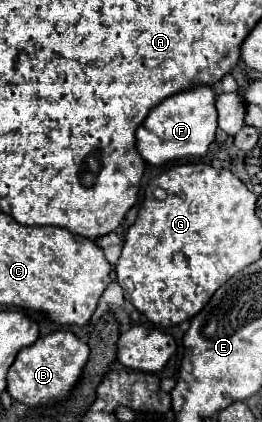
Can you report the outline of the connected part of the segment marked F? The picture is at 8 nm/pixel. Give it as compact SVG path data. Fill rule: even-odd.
M210 85L194 87L156 105L136 131L138 151L150 165L160 165L178 157L204 155L216 133L216 93Z

